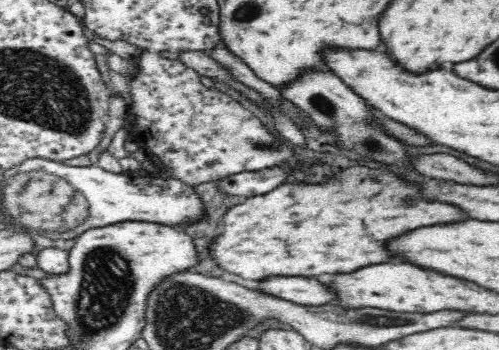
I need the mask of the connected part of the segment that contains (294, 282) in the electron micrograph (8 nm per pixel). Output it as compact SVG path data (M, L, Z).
M267 277L255 281L255 291L289 301L301 307L321 307L329 305L335 299L331 291L327 291L319 281L307 277Z

